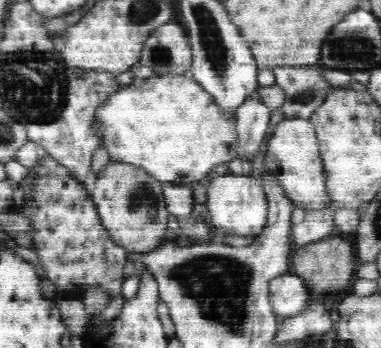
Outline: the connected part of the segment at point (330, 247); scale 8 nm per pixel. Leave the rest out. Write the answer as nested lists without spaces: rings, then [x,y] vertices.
[[[339,234],[322,238],[322,240],[294,250],[292,253],[294,256],[292,254],[289,256],[289,268],[304,281],[308,289],[308,296],[312,296],[312,298],[316,298],[316,294],[338,291],[355,279],[357,266],[353,245],[339,237]]]

